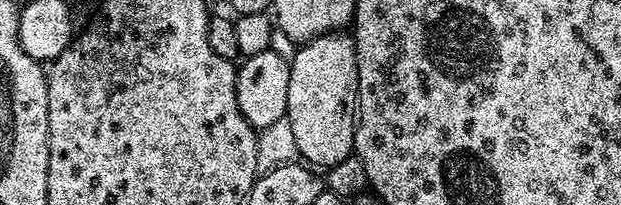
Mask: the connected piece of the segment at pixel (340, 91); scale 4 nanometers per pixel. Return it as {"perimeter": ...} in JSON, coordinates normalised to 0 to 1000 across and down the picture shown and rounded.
{"perimeter":[[[531,161],[483,215],[465,312],[465,351],[469,395],[462,415],[459,551],[475,649],[480,761],[506,820],[533,820],[570,751],[568,624],[575,595],[575,215],[568,205],[567,166]]]}

